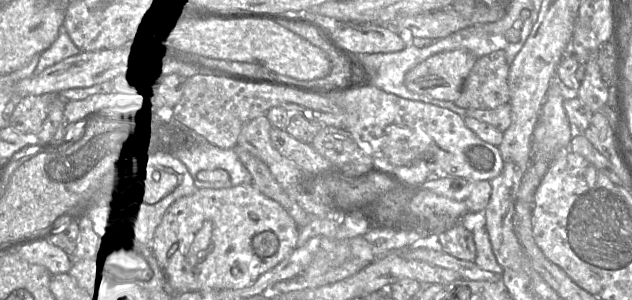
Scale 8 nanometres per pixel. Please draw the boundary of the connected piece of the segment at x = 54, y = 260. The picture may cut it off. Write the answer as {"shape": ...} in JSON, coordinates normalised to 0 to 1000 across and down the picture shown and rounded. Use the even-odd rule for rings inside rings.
{"shape":[[[62,803],[33,820],[25,843],[51,880],[66,883],[82,917],[109,910],[116,863],[79,803]]]}

